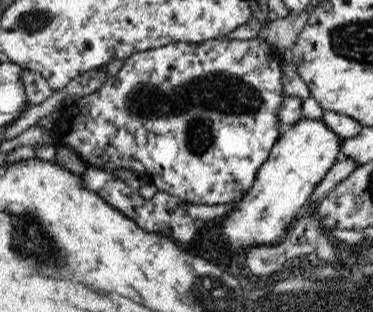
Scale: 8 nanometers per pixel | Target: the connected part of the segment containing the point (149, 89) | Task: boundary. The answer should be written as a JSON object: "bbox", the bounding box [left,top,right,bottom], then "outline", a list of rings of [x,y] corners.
{"bbox":[51,38,284,206],"outline":[[[217,38],[199,43],[171,43],[130,56],[115,77],[105,81],[105,84],[102,84],[95,92],[78,97],[78,99],[80,101],[75,103],[75,109],[71,113],[73,117],[67,120],[67,126],[63,128],[65,130],[63,137],[57,136],[59,130],[51,131],[51,144],[55,148],[59,145],[67,147],[89,166],[97,167],[107,173],[113,174],[119,170],[135,171],[146,182],[155,185],[159,191],[179,197],[185,203],[209,204],[209,206],[233,203],[242,196],[243,192],[247,192],[247,188],[251,188],[255,174],[267,160],[275,141],[283,131],[277,119],[277,110],[284,99],[281,85],[280,50],[259,38],[249,40]]]}

